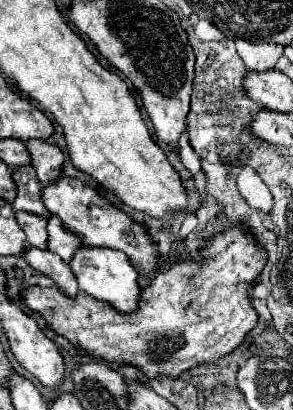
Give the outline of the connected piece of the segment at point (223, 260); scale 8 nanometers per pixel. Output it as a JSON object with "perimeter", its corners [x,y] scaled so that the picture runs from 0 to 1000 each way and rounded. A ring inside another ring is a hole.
{"perimeter":[[[775,559],[700,602],[693,622],[700,632],[686,641],[604,641],[584,656],[536,666],[515,690],[481,705],[474,744],[447,763],[406,763],[372,739],[317,729],[283,710],[270,710],[256,729],[235,729],[229,720],[208,720],[201,700],[99,700],[92,710],[78,710],[78,729],[106,759],[154,773],[160,793],[188,812],[229,822],[249,841],[290,851],[297,861],[352,871],[358,880],[447,885],[509,920],[604,920],[666,890],[734,885],[747,871],[795,856],[829,832],[829,822],[877,793],[877,763],[857,749],[850,705],[863,700],[870,680],[911,641],[911,617],[898,612],[898,602],[884,602],[870,583],[836,573],[823,559]]]}

